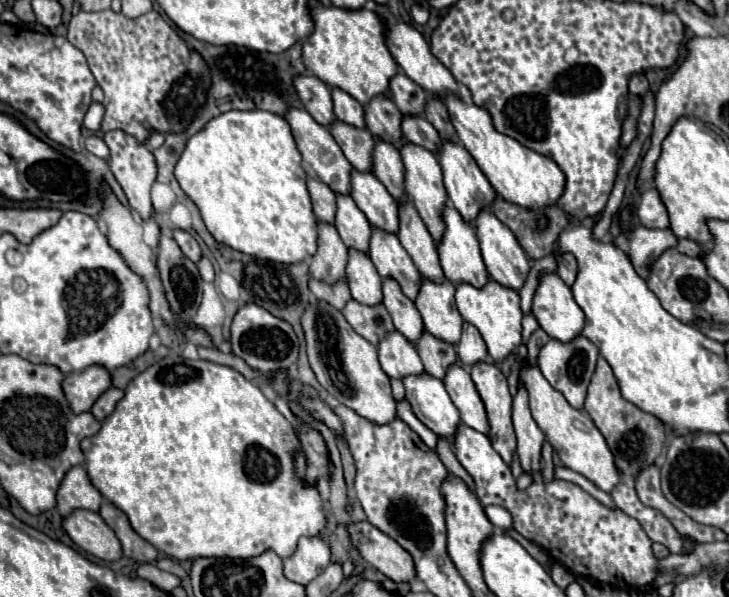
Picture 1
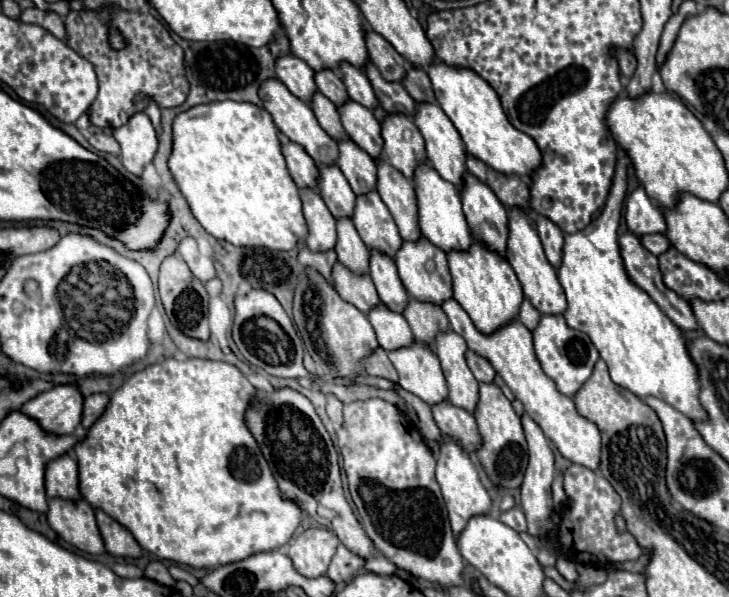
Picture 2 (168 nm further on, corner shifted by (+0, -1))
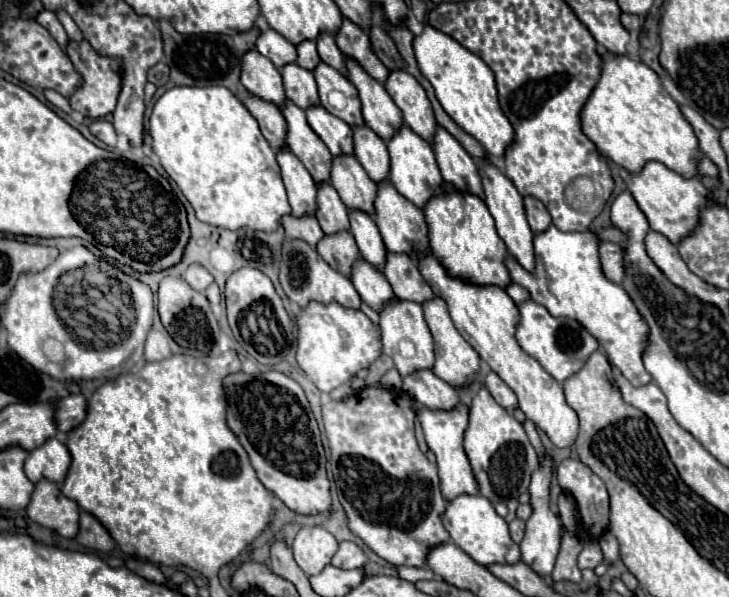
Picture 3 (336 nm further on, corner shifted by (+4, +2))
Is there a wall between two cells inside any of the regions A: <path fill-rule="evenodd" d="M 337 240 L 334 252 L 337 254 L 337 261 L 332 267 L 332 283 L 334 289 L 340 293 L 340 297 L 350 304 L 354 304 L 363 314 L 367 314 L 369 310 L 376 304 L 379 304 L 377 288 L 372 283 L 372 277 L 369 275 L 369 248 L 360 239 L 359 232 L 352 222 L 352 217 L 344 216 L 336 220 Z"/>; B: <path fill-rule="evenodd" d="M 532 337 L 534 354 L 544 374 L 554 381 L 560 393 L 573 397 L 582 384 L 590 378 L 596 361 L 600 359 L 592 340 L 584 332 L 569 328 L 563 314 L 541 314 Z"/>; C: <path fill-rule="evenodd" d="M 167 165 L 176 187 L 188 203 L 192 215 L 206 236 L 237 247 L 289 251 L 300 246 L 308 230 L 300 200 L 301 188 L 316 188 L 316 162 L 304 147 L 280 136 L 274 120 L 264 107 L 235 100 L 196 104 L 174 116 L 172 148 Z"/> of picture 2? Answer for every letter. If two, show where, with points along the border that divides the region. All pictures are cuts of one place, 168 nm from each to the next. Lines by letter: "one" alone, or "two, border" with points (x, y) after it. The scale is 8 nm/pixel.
A: two, border (337, 261), (340, 261), (350, 270), (357, 273), (368, 273)
B: one
C: two, border (281, 136), (281, 154), (284, 158), (285, 166), (299, 189)

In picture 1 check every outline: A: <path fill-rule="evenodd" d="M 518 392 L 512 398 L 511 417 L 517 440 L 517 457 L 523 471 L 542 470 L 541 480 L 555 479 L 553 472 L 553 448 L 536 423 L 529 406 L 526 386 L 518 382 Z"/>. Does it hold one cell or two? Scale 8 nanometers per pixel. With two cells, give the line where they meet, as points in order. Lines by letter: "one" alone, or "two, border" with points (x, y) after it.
A: two, border (545, 440), (540, 449), (540, 468)

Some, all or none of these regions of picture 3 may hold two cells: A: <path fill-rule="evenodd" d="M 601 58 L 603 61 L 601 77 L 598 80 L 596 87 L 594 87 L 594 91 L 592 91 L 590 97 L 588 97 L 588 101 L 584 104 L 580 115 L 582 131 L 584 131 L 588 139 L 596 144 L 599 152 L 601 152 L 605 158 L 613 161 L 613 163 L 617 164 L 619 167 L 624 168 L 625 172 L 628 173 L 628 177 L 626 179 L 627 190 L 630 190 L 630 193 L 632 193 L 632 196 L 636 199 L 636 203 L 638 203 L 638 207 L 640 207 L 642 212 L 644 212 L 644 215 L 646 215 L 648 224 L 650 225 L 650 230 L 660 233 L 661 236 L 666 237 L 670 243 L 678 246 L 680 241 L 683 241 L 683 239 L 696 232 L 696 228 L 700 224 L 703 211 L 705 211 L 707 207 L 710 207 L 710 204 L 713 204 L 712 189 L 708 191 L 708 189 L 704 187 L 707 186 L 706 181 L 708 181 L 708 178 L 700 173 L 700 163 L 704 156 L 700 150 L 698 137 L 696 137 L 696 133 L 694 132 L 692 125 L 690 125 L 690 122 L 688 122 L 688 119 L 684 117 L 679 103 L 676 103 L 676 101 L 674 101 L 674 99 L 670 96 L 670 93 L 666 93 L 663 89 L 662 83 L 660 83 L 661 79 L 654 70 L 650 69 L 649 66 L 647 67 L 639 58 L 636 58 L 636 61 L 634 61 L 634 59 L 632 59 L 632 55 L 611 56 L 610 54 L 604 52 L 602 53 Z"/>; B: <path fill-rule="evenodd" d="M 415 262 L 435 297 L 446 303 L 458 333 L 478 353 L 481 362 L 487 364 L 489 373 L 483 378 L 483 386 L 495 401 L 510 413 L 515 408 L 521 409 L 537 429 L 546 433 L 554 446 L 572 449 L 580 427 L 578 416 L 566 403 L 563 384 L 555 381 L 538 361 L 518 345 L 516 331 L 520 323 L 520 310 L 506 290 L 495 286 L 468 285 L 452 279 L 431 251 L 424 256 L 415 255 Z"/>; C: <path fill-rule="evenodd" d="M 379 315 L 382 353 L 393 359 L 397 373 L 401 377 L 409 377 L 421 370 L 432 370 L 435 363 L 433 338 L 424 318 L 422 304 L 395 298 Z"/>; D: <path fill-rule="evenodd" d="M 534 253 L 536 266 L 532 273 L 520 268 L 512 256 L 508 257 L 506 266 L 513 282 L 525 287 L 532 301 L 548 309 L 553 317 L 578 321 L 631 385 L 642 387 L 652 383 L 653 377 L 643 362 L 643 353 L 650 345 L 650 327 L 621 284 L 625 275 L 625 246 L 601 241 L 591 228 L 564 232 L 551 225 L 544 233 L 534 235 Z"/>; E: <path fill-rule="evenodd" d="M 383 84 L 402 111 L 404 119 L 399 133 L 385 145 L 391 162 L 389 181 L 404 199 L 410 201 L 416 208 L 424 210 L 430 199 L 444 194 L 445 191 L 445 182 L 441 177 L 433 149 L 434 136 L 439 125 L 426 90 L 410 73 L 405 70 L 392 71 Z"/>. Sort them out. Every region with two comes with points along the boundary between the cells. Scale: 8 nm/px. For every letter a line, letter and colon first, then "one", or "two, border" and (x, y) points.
A: two, border (628, 174), (637, 174), (650, 160), (658, 160), (686, 178), (697, 178), (705, 183)
B: two, border (489, 370), (492, 370), (514, 393), (517, 407)
C: one
D: two, border (601, 241), (598, 248), (601, 268), (612, 281), (620, 284)
E: two, border (404, 124), (418, 135), (432, 146)

